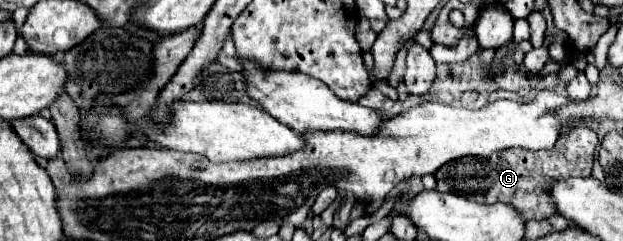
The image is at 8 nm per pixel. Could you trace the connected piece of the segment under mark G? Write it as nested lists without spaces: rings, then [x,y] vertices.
[[[575,125],[571,131],[559,135],[553,149],[543,151],[527,151],[527,149],[503,149],[487,157],[461,157],[439,171],[437,177],[437,191],[441,193],[455,193],[467,197],[477,203],[495,203],[503,201],[511,207],[519,209],[523,217],[543,221],[557,215],[557,205],[551,199],[551,193],[543,193],[551,181],[569,179],[569,177],[591,177],[593,155],[599,139],[597,133],[585,125]]]

